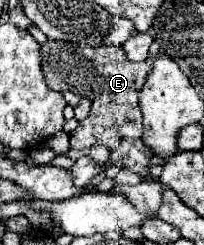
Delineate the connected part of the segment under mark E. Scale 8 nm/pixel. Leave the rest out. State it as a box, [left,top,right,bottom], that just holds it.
[41,42,151,178]

